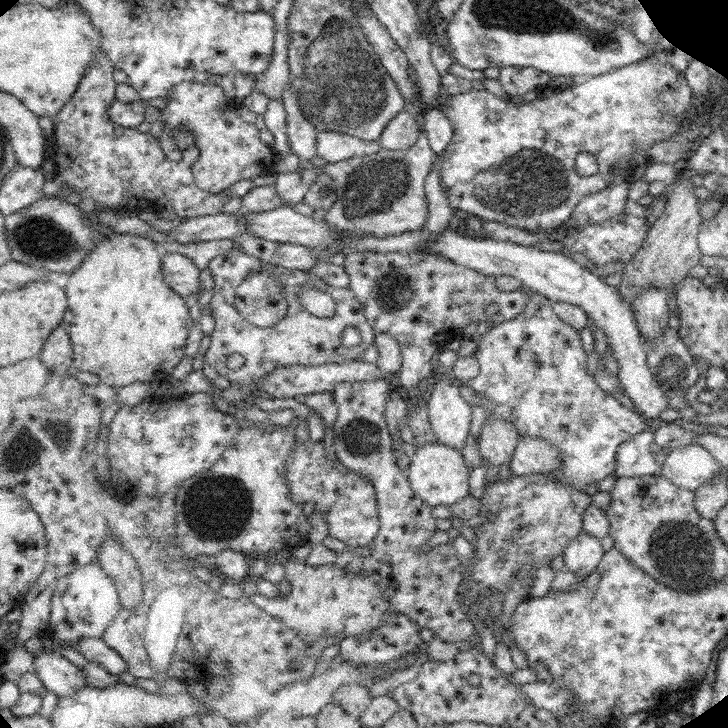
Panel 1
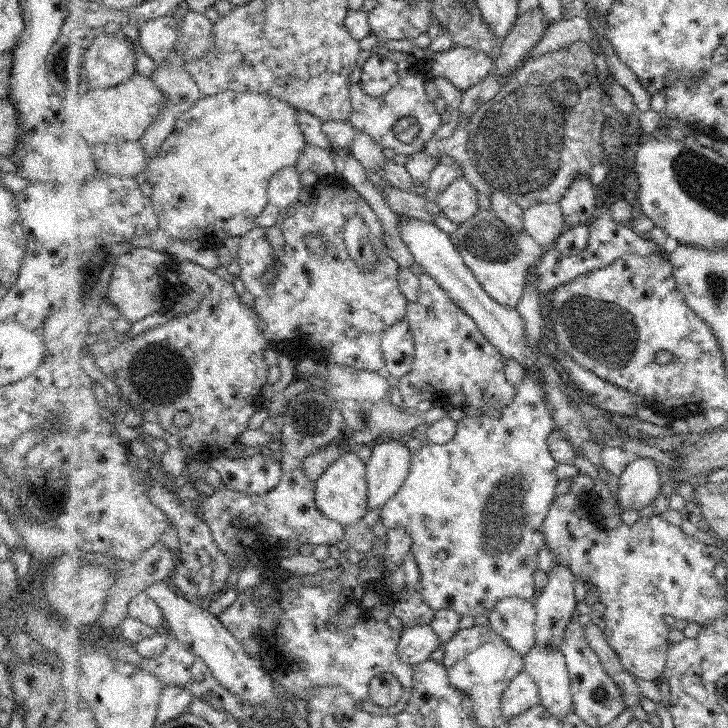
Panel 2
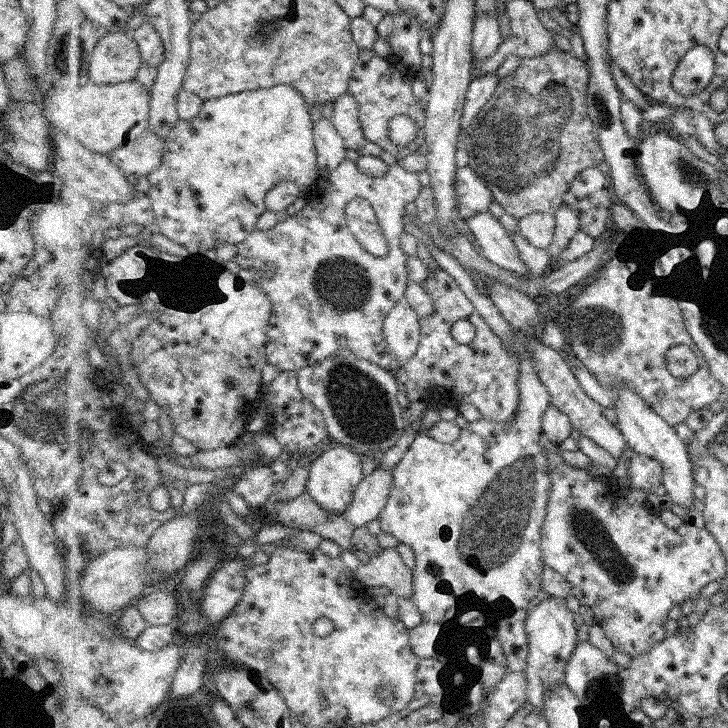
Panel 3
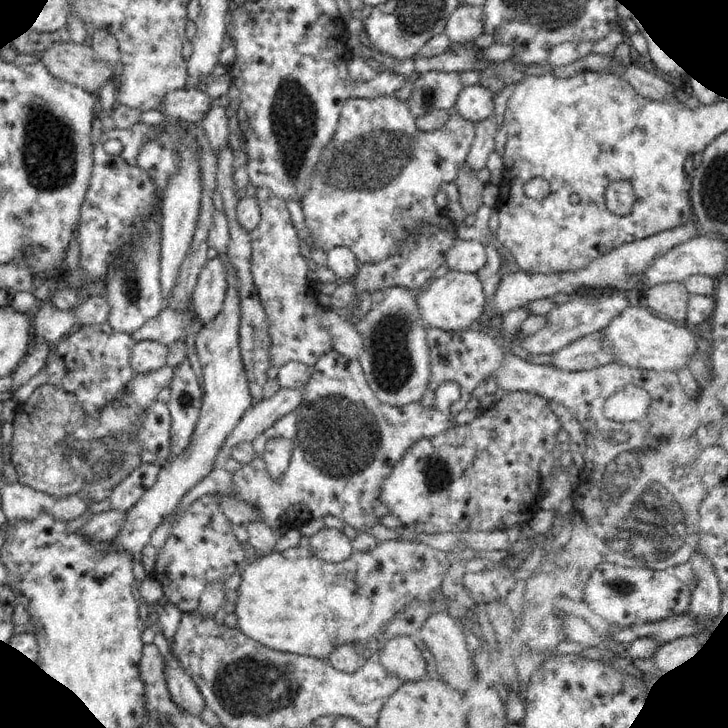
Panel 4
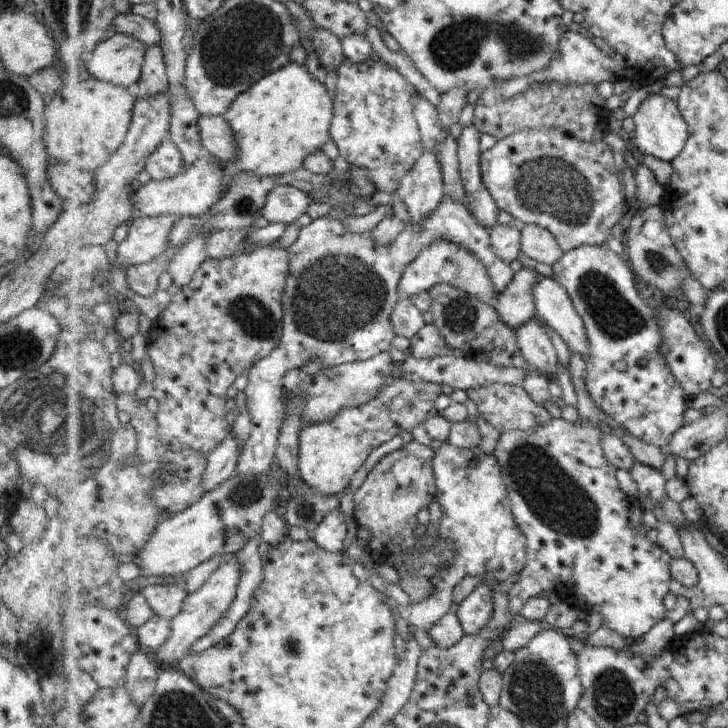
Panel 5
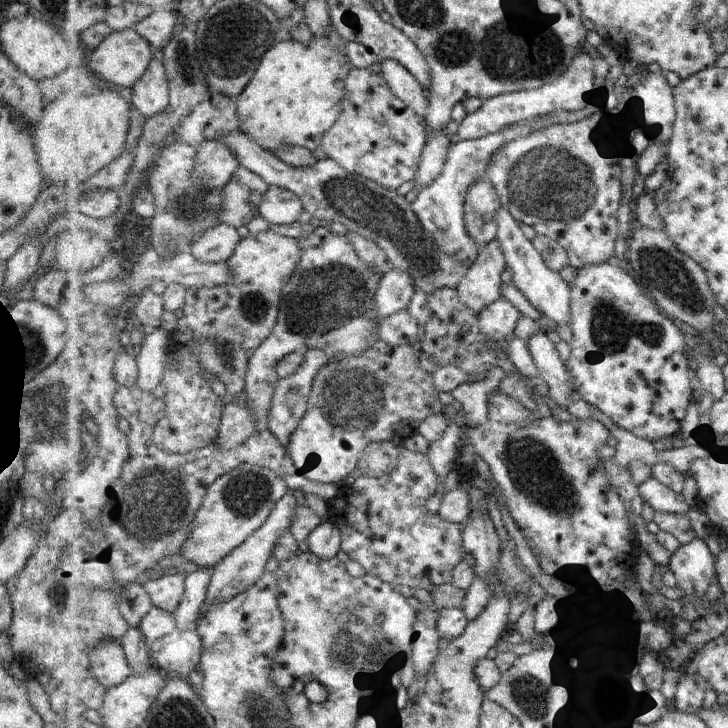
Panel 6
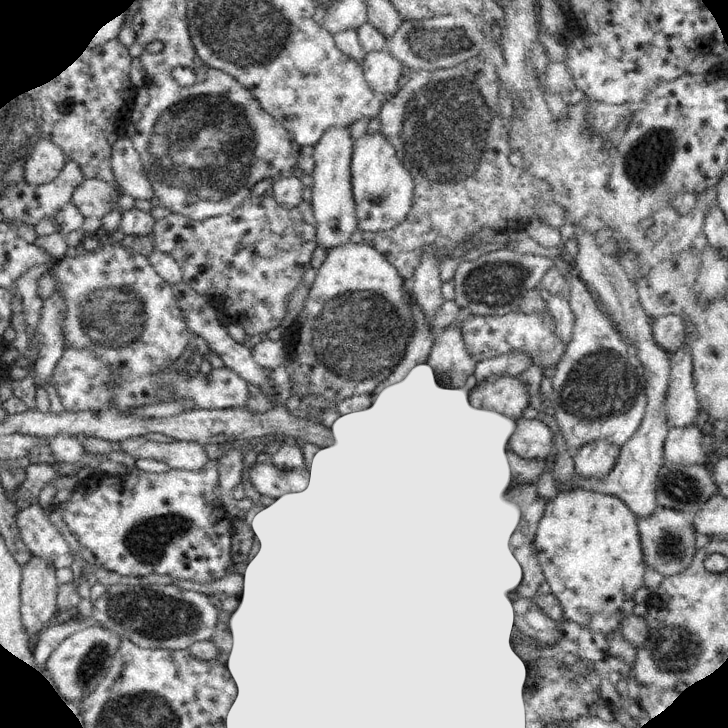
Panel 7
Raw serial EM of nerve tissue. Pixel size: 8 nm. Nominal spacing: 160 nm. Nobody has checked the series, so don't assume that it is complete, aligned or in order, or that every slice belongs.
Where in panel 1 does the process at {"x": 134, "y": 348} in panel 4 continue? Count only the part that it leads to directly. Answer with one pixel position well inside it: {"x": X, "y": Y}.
{"x": 402, "y": 131}

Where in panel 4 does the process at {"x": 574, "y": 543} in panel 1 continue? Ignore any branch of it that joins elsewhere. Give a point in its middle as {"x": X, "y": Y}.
{"x": 474, "y": 102}

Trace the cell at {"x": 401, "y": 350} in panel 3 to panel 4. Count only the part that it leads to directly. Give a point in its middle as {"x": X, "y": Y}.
{"x": 258, "y": 417}

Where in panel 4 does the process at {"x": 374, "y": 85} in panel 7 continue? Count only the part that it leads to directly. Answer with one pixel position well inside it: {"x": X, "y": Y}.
{"x": 668, "y": 297}

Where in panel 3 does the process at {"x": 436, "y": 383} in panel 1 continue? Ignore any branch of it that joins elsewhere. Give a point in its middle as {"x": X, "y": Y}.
{"x": 370, "y": 499}

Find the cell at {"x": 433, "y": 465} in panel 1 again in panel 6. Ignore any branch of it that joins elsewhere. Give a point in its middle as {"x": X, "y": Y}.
{"x": 384, "y": 396}

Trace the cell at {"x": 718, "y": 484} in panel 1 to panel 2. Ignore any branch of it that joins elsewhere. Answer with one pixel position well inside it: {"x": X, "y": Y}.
{"x": 524, "y": 694}

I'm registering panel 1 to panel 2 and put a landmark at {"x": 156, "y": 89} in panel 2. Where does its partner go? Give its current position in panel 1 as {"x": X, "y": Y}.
{"x": 27, "y": 293}

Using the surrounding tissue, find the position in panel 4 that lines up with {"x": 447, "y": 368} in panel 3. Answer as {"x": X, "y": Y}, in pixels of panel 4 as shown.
{"x": 301, "y": 310}

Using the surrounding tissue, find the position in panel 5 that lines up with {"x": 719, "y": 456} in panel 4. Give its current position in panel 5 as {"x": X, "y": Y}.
{"x": 28, "y": 511}

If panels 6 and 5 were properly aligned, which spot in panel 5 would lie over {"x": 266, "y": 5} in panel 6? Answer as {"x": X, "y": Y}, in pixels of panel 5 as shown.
{"x": 266, "y": 5}

